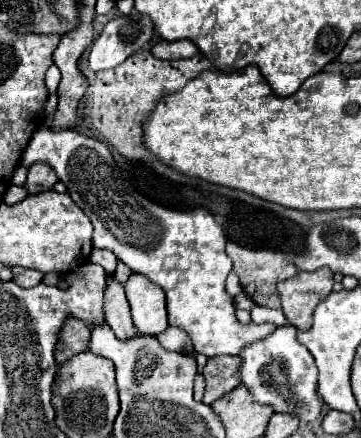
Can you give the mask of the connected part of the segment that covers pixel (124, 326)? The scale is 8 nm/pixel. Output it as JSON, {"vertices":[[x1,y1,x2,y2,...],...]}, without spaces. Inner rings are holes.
{"vertices":[[107,274,107,288,103,296,103,314,105,322,111,326,117,338,127,340,137,334,137,328,131,322,131,312,129,304,123,292,123,286,115,280,113,274]]}

